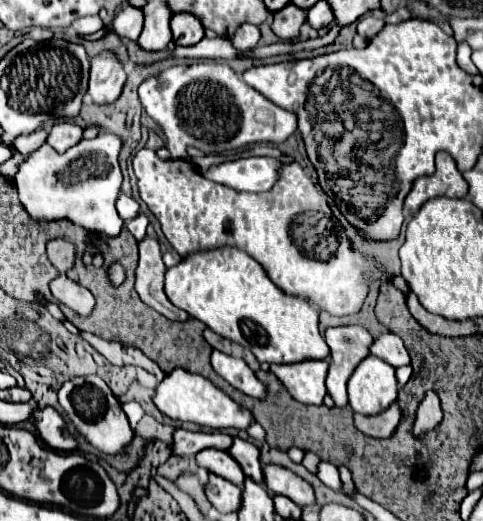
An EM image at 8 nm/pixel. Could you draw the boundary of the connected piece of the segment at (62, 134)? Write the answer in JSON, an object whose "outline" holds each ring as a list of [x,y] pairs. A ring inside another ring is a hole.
{"outline":[[[63,121],[63,123],[53,125],[53,129],[51,129],[49,137],[47,137],[47,143],[49,143],[55,151],[65,153],[69,147],[73,147],[73,145],[81,139],[81,135],[83,135],[83,129],[81,129],[79,125]]]}

